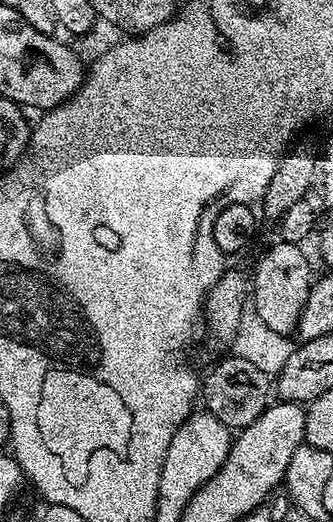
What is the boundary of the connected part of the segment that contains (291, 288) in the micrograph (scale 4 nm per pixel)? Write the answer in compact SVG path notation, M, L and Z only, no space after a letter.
M277 240L275 244L265 251L264 258L257 263L256 278L253 276L250 281L250 293L262 322L273 331L292 335L295 334L302 309L306 307L306 299L312 290L314 272L297 242Z

